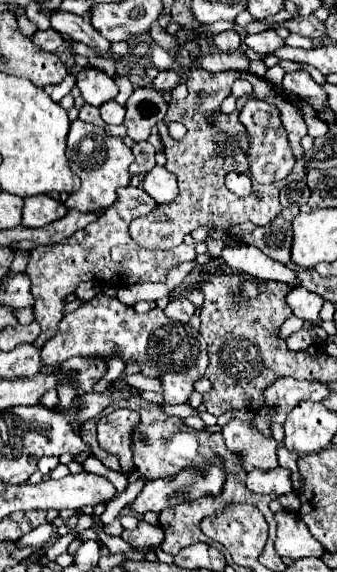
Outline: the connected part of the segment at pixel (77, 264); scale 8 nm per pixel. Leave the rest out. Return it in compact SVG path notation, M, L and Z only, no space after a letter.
M124 186L118 190L116 206L110 206L96 222L54 246L38 246L30 252L26 274L30 276L32 294L36 298L34 318L42 326L42 334L34 346L42 348L44 342L56 334L64 316L62 312L66 306L66 296L72 294L80 282L114 282L116 286L128 286L136 282L166 282L168 272L174 266L196 260L194 246L180 244L172 250L144 250L128 236L130 222L142 214L148 214L152 208L156 208L156 202L142 188Z

